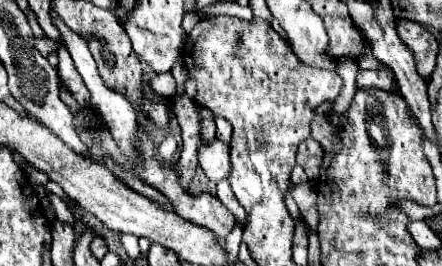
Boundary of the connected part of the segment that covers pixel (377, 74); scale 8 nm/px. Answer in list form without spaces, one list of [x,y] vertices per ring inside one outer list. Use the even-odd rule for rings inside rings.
[[[382,66],[380,70],[360,70],[358,72],[358,84],[366,88],[382,88],[382,90],[392,90],[396,80],[394,74],[390,72],[388,66]]]

